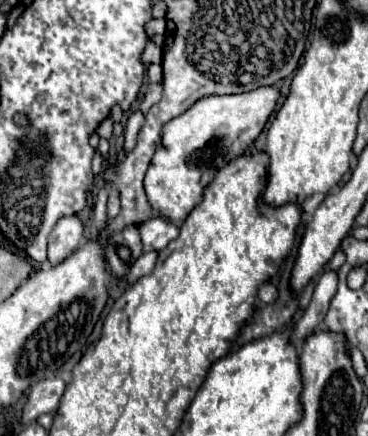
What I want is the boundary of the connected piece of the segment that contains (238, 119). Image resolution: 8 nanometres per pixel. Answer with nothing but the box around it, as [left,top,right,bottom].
[145,87,277,225]

